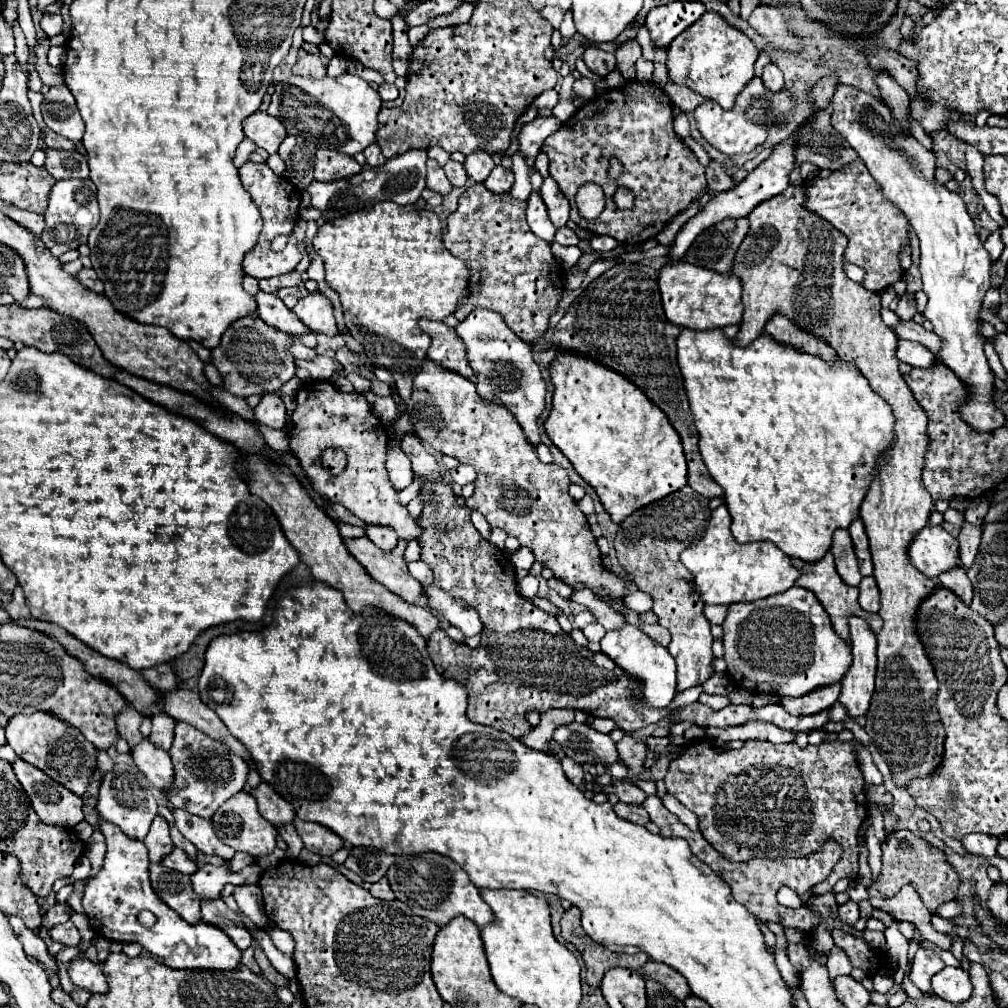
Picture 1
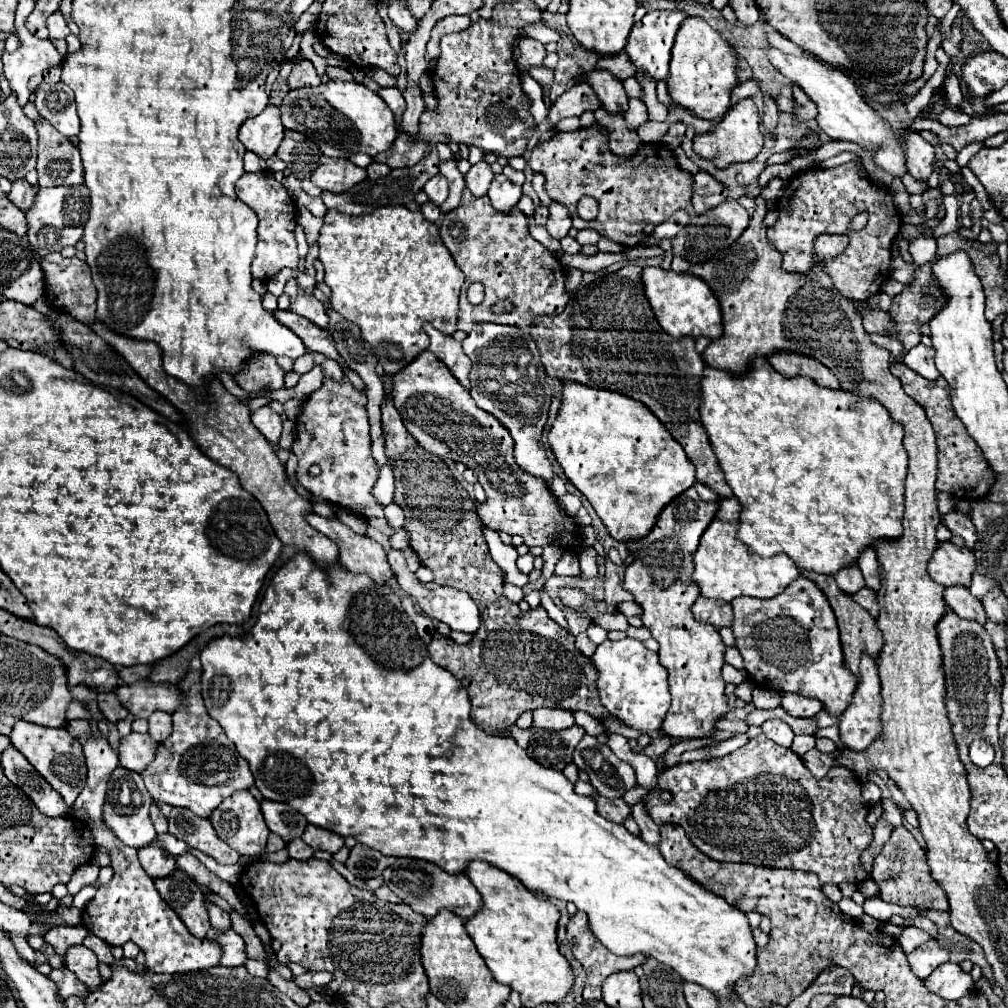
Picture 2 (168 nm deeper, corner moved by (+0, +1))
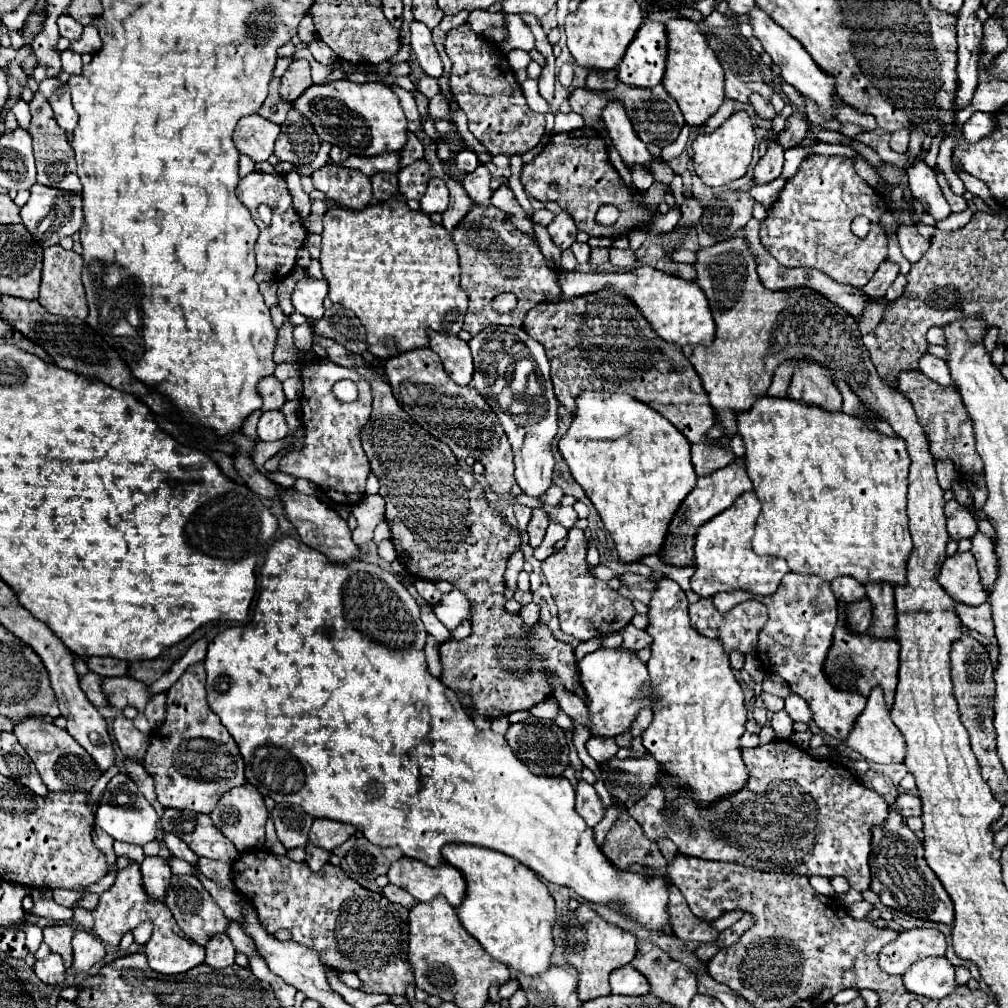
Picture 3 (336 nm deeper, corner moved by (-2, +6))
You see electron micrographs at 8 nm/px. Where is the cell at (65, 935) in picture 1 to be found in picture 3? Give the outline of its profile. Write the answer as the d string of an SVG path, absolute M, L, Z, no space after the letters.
M70 926L44 928L44 942L50 946L52 952L62 956L66 968L72 966L72 944L70 944L72 936L74 936L74 928Z

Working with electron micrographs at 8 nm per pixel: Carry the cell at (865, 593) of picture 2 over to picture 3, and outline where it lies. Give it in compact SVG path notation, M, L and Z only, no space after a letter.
M864 598L862 602L854 602L846 606L846 622L850 626L850 632L866 634L870 622L872 622L872 606Z

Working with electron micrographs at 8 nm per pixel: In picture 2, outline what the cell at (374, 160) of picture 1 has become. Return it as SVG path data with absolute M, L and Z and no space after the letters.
M372 161L370 165L368 165L368 177L370 179L378 179L378 177L384 177L384 175L388 175L390 173L390 167L388 165L384 165L384 163L378 163L378 161Z

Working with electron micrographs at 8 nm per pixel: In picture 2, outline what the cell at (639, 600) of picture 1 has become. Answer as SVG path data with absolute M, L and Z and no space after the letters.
M622 601L622 603L618 603L618 611L626 617L632 617L632 615L640 615L642 607L636 601Z

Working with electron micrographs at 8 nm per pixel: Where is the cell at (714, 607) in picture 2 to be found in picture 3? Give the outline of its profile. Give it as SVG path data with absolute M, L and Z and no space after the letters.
M700 598L696 604L690 604L690 620L692 620L692 626L702 636L712 638L712 640L720 640L726 654L730 654L734 650L738 650L742 654L754 654L760 628L764 628L764 624L768 620L768 610L764 608L764 604L760 604L756 600L748 600L748 602L742 602L742 604L734 606L730 612L722 614L714 608L710 598Z

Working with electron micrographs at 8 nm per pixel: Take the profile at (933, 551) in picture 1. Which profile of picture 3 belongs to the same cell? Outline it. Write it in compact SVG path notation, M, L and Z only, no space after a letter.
M958 552L946 558L938 574L938 582L958 604L980 606L988 600L988 592L980 582L976 558L972 552Z

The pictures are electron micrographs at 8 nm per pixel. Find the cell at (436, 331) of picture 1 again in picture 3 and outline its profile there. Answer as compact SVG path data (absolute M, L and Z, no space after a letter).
M428 330L428 338L430 338L430 350L440 356L446 374L456 384L470 384L474 374L474 364L468 344L458 336L440 334L434 330Z

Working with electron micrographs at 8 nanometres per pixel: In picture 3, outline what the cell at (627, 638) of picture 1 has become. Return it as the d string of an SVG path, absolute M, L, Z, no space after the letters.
M600 648L578 660L578 670L580 670L580 686L584 690L584 704L588 706L592 736L614 738L630 730L636 712L640 712L640 708L646 704L646 700L636 698L640 686L650 682L646 664L640 662L638 656L632 652L624 652L618 648L612 650Z

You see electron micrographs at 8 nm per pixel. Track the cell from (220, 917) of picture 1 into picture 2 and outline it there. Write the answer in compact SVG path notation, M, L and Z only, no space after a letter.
M210 927L208 939L214 939L214 941L218 941L222 945L222 949L224 949L222 965L226 965L226 967L244 965L244 961L246 961L246 945L244 945L244 939L234 929L228 929L226 933L218 933L218 929Z

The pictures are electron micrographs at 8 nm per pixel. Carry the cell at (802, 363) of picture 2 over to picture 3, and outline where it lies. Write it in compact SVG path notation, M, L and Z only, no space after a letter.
M800 362L798 370L792 376L788 396L800 404L818 406L828 412L842 410L842 396L830 376L824 368L810 362Z

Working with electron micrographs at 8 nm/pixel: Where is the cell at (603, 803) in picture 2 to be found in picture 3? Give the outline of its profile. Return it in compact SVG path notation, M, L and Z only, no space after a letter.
M580 780L578 786L576 786L576 812L584 818L584 822L594 828L602 816L604 816L604 806L594 790L594 786L590 786L588 782Z

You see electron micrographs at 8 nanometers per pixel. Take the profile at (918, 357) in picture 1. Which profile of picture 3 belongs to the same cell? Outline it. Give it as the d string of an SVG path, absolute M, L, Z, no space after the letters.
M924 354L920 358L920 368L936 384L952 386L952 376L948 376L948 366L944 364L944 360L940 360L940 358L932 356L932 354Z

